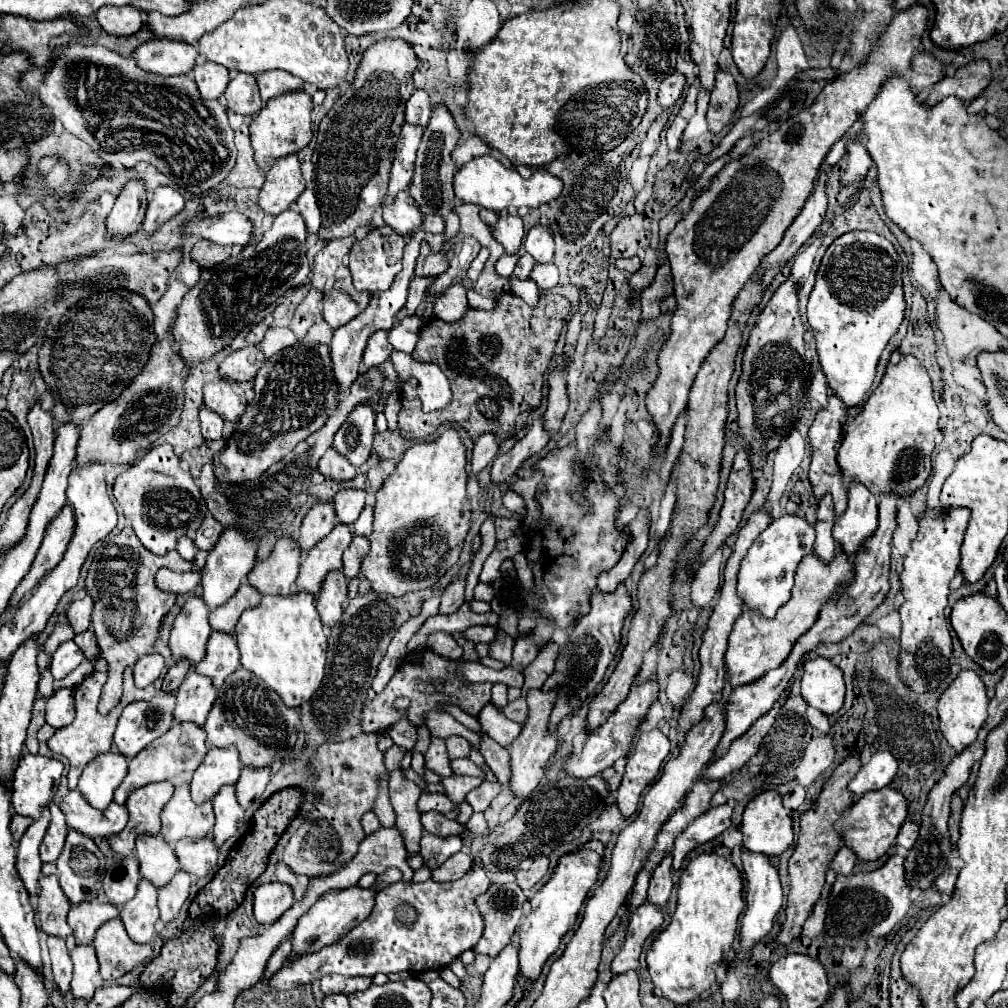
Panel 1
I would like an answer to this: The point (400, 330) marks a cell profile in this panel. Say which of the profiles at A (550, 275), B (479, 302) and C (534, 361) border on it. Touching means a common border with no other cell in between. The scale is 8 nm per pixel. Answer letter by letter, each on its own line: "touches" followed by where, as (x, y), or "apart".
A: apart
B: apart
C: touches (417, 339)

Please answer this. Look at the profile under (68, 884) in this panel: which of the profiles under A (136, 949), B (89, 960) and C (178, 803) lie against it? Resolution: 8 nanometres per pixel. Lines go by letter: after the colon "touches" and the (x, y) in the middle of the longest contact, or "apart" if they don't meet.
A: apart
B: apart
C: apart

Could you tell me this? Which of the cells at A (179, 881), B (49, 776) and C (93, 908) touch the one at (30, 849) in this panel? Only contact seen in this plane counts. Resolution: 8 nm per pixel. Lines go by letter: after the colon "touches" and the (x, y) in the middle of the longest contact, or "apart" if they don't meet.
A: apart
B: touches (40, 812)
C: apart

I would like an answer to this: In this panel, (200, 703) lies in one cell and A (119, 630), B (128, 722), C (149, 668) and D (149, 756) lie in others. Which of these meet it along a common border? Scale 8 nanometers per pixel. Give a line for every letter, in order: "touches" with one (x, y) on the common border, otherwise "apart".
A: apart
B: touches (175, 705)
C: apart
D: touches (189, 720)

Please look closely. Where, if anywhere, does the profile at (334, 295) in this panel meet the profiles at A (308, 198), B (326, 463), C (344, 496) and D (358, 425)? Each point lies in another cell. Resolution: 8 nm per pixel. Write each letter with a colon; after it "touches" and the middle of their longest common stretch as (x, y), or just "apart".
A: apart
B: apart
C: apart
D: apart

